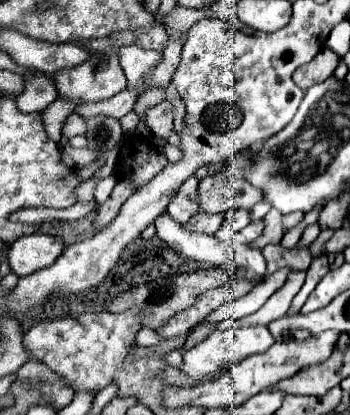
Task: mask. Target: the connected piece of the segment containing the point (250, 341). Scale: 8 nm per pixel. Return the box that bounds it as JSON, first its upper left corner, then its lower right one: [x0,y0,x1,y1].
[181,326,275,382]

